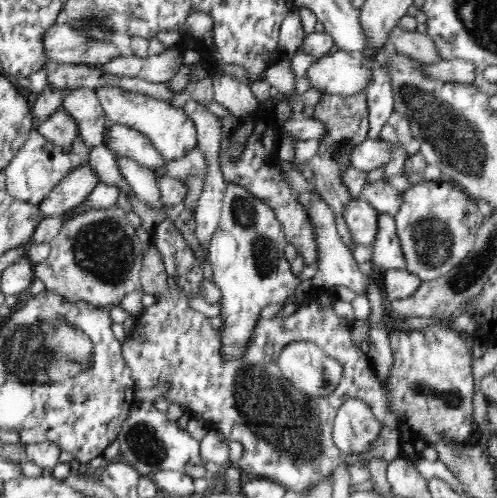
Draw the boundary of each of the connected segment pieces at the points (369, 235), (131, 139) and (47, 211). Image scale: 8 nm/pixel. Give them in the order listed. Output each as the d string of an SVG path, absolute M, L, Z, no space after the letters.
M354 197L346 206L344 219L356 245L372 247L377 238L379 213L364 199Z
M107 124L103 144L117 157L128 157L148 168L158 177L164 173L166 159L158 153L154 143L139 130L122 124Z
M90 165L74 167L39 205L41 215L43 218L60 217L80 207L98 184L99 177Z

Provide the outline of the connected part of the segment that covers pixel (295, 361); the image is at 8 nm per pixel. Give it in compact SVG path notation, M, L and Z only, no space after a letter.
M292 341L286 344L277 358L282 376L292 383L302 394L314 400L330 396L337 388L342 377L342 363L326 355L324 350L314 342Z

